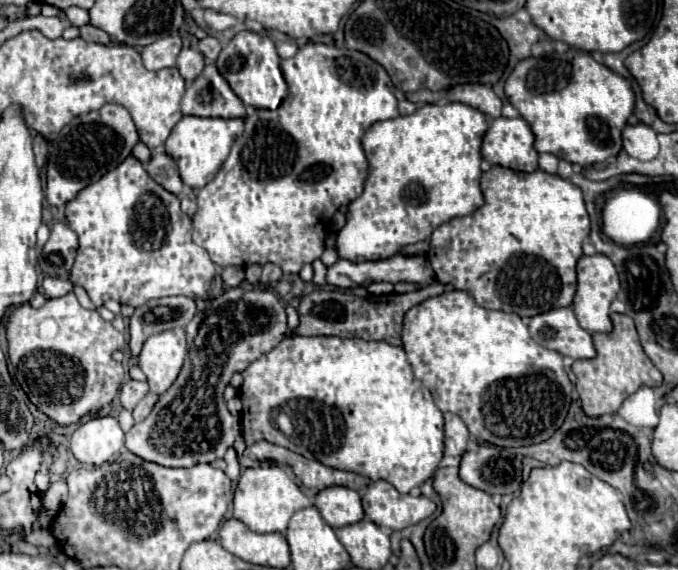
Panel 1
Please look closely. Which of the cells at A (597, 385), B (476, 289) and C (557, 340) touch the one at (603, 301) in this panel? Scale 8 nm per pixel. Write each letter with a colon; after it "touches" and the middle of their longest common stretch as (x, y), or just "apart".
A: touches (606, 332)
B: touches (576, 280)
C: touches (578, 321)

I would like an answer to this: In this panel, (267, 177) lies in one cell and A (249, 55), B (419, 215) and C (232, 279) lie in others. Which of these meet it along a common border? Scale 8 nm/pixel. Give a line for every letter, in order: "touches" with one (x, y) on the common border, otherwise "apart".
A: touches (285, 81)
B: touches (365, 154)
C: touches (232, 265)

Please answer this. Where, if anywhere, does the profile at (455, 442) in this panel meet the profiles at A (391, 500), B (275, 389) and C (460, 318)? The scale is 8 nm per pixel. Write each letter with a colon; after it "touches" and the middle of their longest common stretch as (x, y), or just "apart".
A: apart
B: touches (444, 436)
C: touches (461, 419)

